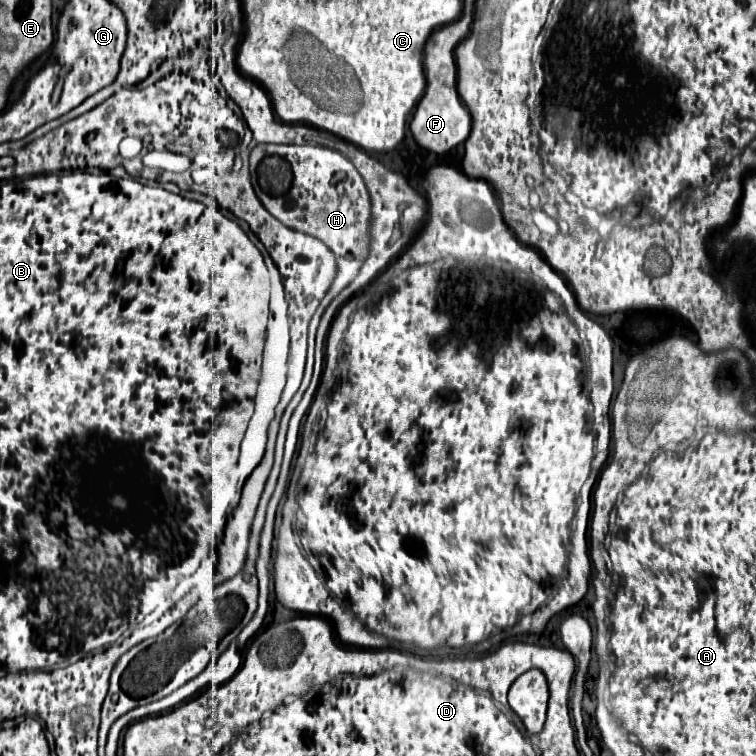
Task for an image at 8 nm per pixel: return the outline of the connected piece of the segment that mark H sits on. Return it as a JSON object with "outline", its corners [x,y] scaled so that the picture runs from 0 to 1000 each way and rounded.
{"outline":[[[343,190],[332,209],[340,212],[337,217],[345,217],[353,206],[369,206],[377,209],[385,217],[388,225],[388,243],[380,257],[374,259],[356,259],[345,254],[343,243],[337,243],[340,259],[345,270],[366,288],[372,296],[390,302],[401,310],[422,315],[433,328],[440,333],[446,344],[446,365],[430,389],[427,399],[422,402],[409,437],[414,439],[422,429],[425,415],[435,405],[435,399],[472,365],[475,354],[480,352],[485,341],[485,323],[488,323],[488,299],[491,299],[491,267],[488,254],[480,243],[478,230],[470,225],[470,220],[454,209],[446,198],[427,196],[427,193],[366,193],[366,190]]]}

